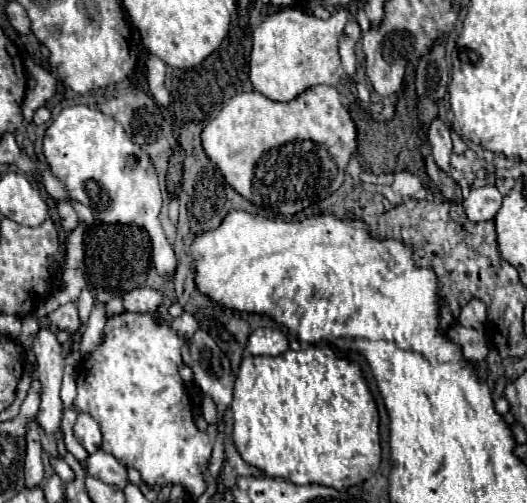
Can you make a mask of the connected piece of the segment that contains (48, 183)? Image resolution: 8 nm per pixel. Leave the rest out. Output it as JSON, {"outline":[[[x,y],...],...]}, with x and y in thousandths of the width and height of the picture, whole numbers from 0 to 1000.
{"outline":[[[85,336],[85,360],[82,360],[82,368],[85,368],[85,376],[89,376],[89,384],[97,388],[97,392],[116,392],[116,396],[131,396],[127,392],[127,384],[123,384],[123,376],[120,376],[120,368],[116,368],[116,360],[93,340],[93,336]]]}

